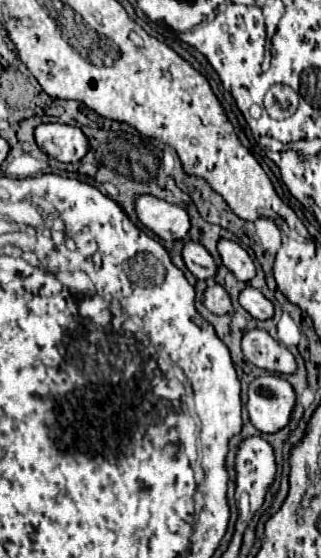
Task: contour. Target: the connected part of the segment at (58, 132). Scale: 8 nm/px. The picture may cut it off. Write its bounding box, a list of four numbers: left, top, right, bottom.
[34,123,90,163]

